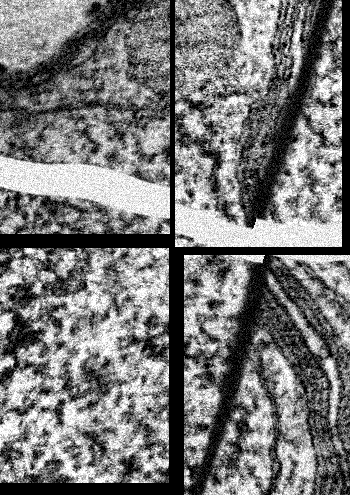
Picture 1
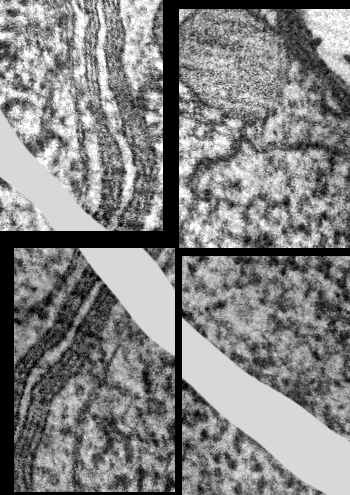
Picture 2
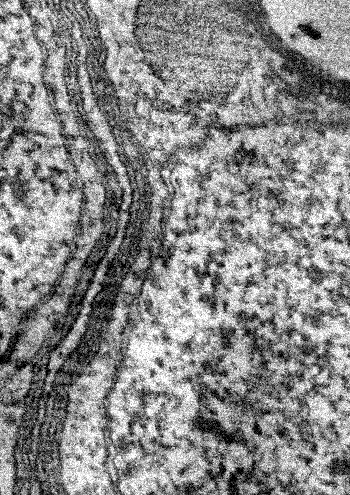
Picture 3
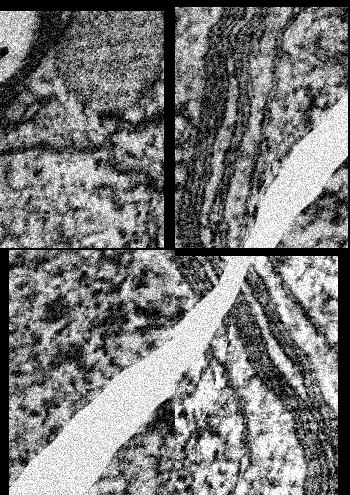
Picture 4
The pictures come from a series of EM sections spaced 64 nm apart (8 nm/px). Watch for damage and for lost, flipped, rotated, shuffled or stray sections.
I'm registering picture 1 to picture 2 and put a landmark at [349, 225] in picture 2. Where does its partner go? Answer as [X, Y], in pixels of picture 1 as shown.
[38, 201]

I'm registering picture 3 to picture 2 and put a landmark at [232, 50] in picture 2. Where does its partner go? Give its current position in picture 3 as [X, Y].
[186, 36]

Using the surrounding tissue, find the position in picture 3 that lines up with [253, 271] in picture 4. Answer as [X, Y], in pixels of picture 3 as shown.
[93, 258]

